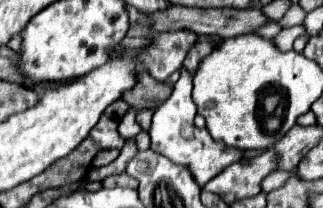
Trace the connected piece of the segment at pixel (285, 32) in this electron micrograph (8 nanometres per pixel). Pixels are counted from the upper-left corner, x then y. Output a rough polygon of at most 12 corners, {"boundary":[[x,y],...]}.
{"boundary":[[302,25],[283,28],[273,41],[280,51],[293,48],[306,32]]}

